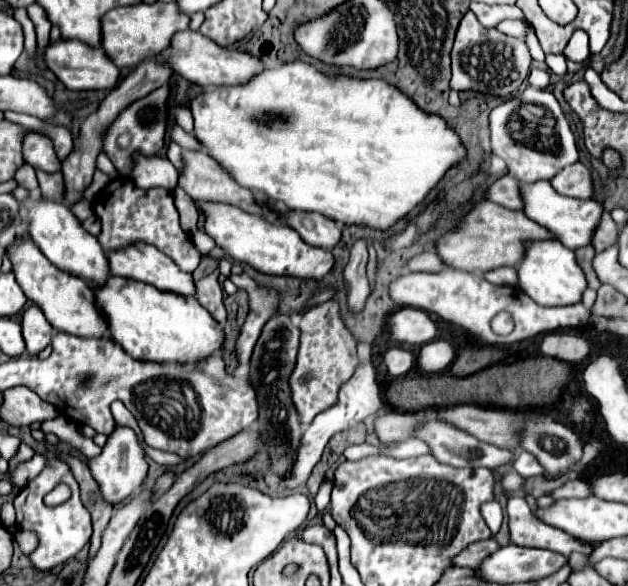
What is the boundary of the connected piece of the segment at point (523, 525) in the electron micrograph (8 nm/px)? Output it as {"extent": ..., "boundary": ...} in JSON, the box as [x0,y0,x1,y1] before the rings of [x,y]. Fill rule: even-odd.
{"extent":[506,497,598,557],"boundary":[[[522,497],[508,499],[506,515],[510,525],[510,539],[514,545],[520,547],[538,547],[538,549],[556,551],[564,557],[570,557],[572,553],[590,555],[592,549],[598,545],[586,539],[570,537],[568,533],[562,533],[560,529],[554,529],[538,521]]]}

